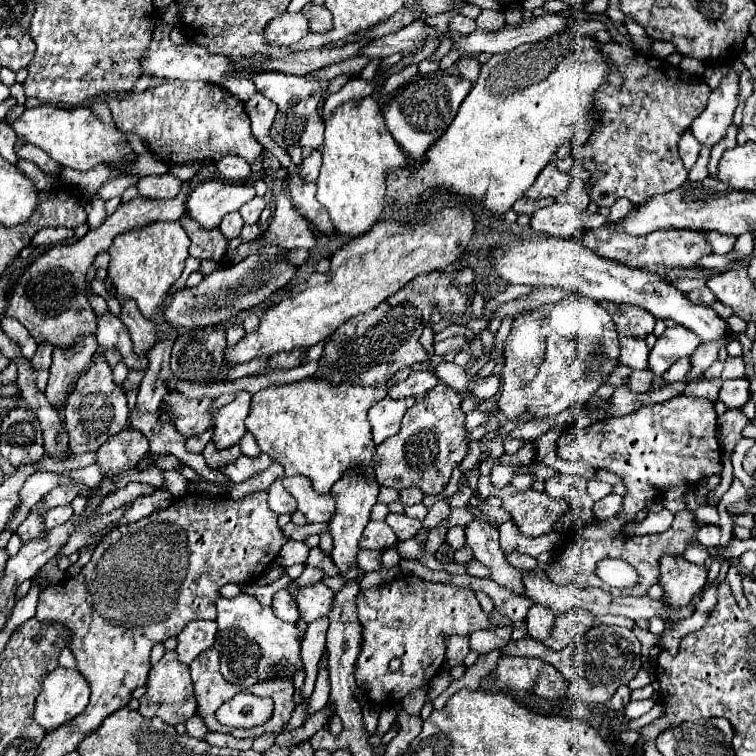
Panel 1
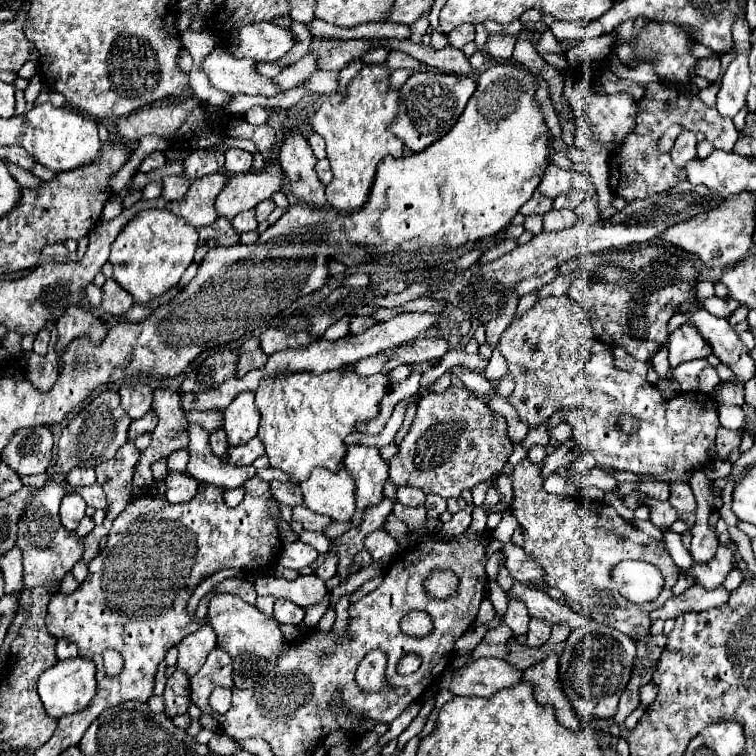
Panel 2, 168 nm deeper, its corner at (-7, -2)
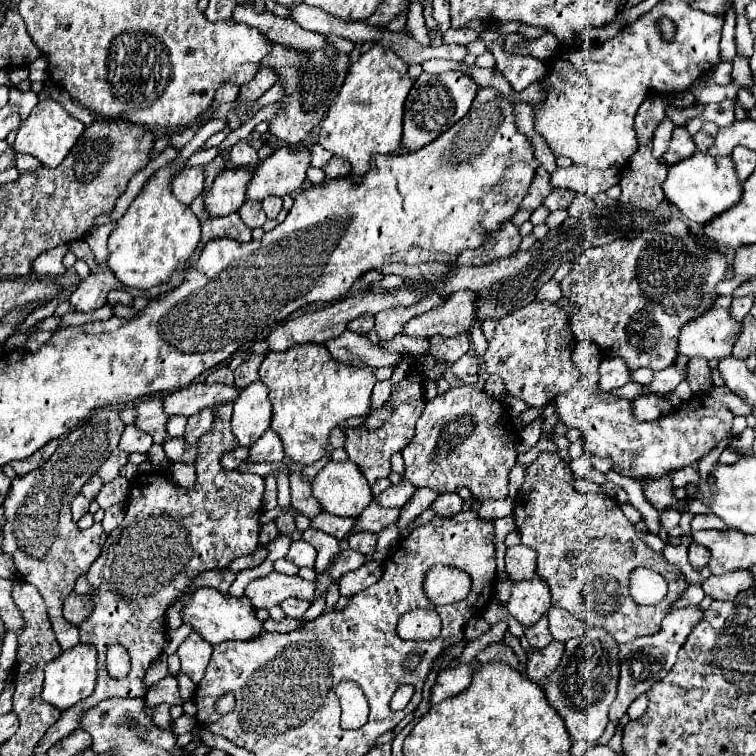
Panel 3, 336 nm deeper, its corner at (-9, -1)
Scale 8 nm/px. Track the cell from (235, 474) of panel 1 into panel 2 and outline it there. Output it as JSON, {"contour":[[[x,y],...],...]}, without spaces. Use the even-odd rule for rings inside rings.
{"contour":[[[189,425],[189,463],[187,471],[191,477],[203,483],[211,483],[223,489],[235,489],[241,487],[247,479],[255,477],[255,467],[253,465],[243,465],[243,467],[233,467],[221,457],[213,455],[207,443],[207,431],[199,425]]]}

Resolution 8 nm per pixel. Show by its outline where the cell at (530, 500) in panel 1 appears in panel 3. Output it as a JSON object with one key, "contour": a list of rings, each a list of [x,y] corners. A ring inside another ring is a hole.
{"contour":[[[545,452],[527,468],[525,482],[515,498],[513,516],[515,516],[517,530],[521,534],[521,542],[525,546],[531,546],[537,552],[537,574],[551,588],[551,594],[553,594],[551,604],[575,614],[579,620],[583,620],[589,626],[607,630],[617,642],[629,642],[639,636],[657,634],[657,630],[659,630],[663,618],[669,614],[673,602],[677,602],[689,586],[683,572],[677,566],[669,564],[663,554],[653,552],[643,540],[637,538],[635,526],[625,518],[625,514],[621,512],[621,506],[615,500],[611,500],[611,498],[601,500],[599,496],[593,496],[593,494],[581,494],[571,486],[571,470],[559,454]],[[637,566],[651,568],[667,580],[669,592],[667,592],[667,598],[663,598],[663,602],[659,602],[655,606],[635,604],[635,600],[631,598],[629,588],[627,588],[627,578],[629,578],[629,572]]]}

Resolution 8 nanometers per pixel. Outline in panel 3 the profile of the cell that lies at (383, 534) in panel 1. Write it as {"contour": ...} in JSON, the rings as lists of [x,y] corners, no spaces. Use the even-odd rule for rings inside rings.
{"contour":[[[355,532],[349,536],[349,546],[365,556],[375,552],[375,544],[377,544],[377,534],[371,532]]]}

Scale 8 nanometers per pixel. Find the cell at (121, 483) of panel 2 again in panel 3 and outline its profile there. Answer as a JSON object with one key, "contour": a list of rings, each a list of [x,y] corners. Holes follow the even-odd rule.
{"contour":[[[115,448],[113,452],[111,452],[111,456],[107,458],[107,462],[99,468],[99,478],[103,480],[103,482],[111,482],[111,480],[115,480],[117,476],[119,476],[119,470],[121,470],[121,466],[125,466],[127,464],[127,454],[123,454],[123,450],[119,450],[119,448]]]}

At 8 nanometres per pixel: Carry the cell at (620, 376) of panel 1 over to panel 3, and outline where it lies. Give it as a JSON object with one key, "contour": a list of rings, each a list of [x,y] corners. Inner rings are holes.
{"contour":[[[587,340],[577,342],[573,351],[571,360],[579,370],[579,380],[573,390],[555,398],[559,420],[569,428],[579,428],[587,442],[587,450],[593,456],[609,458],[615,472],[629,478],[657,480],[671,470],[681,470],[697,462],[701,456],[709,454],[719,440],[729,436],[735,414],[731,414],[727,406],[721,404],[719,408],[719,404],[711,404],[709,398],[703,396],[695,396],[669,418],[657,418],[651,422],[635,420],[629,400],[601,400],[603,392],[597,386],[599,362],[603,360],[601,352]]]}

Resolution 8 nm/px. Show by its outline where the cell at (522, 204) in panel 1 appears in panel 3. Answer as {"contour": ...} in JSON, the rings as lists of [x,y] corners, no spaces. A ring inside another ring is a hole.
{"contour":[[[539,166],[539,168],[535,170],[535,178],[533,178],[529,190],[527,190],[527,196],[525,196],[523,202],[521,202],[521,208],[523,208],[523,210],[531,210],[531,212],[533,212],[535,208],[539,208],[539,206],[543,204],[545,196],[551,194],[551,190],[553,190],[553,186],[551,186],[549,180],[551,180],[551,178],[549,178],[549,172],[547,172],[543,166]]]}

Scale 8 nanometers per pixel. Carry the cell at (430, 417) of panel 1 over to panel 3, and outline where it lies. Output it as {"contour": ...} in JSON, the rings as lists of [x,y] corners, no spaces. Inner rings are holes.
{"contour":[[[477,386],[451,388],[425,404],[417,420],[417,432],[401,452],[405,458],[405,478],[417,488],[429,486],[439,494],[465,486],[477,500],[507,498],[507,474],[517,460],[515,440],[515,430],[501,402]]]}

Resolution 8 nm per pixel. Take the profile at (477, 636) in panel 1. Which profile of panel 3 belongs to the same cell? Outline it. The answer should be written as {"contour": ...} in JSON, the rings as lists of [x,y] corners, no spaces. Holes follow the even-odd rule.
{"contour":[[[539,576],[531,580],[513,580],[507,608],[523,626],[531,626],[551,608],[549,586]]]}

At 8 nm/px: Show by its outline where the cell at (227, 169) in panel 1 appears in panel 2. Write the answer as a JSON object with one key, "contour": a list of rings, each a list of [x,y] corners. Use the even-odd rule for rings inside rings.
{"contour":[[[229,149],[227,153],[225,153],[225,171],[229,173],[229,175],[237,175],[237,173],[247,173],[247,171],[251,171],[251,163],[253,163],[253,159],[251,159],[251,153],[247,153],[247,151],[239,151],[239,149]]]}

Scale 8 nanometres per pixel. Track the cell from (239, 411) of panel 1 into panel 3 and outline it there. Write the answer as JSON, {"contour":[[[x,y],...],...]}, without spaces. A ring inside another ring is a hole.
{"contour":[[[255,382],[239,392],[233,408],[231,428],[241,446],[255,444],[269,428],[271,418],[273,410],[267,398],[267,386],[263,386],[263,382]]]}

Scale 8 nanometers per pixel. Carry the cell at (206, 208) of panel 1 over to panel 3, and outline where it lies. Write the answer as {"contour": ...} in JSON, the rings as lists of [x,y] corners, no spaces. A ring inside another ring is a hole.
{"contour":[[[307,146],[279,148],[259,164],[247,188],[247,198],[263,200],[267,196],[293,194],[303,182],[311,166],[311,152]]]}

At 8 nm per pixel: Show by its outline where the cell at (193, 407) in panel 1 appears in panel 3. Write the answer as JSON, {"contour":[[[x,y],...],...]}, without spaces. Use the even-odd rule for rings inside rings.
{"contour":[[[149,396],[145,400],[141,400],[137,406],[135,406],[135,422],[133,426],[149,436],[153,436],[153,440],[157,444],[165,442],[167,438],[167,416],[163,412],[163,402],[161,398],[155,398],[155,396]]]}

